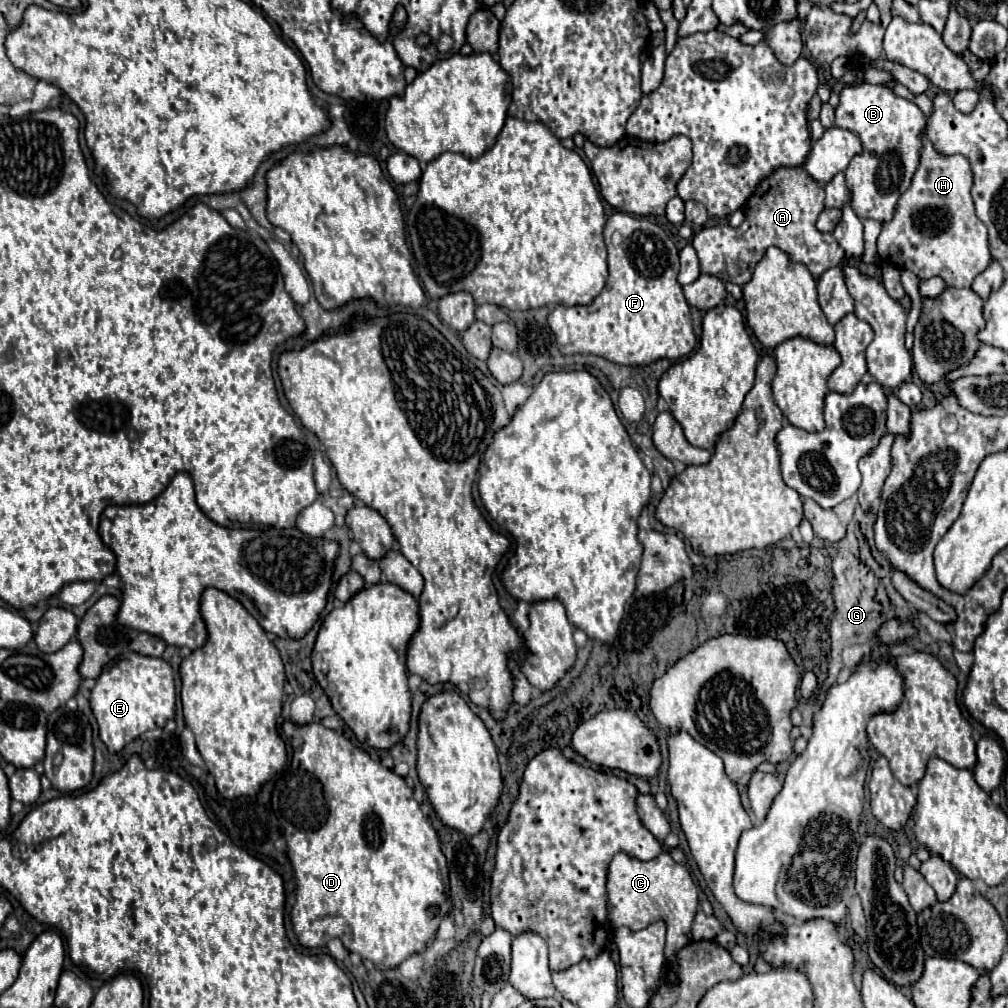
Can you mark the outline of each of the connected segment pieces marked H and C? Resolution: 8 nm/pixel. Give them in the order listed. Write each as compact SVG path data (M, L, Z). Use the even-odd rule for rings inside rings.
M922 135L922 159L920 167L912 179L912 185L898 199L892 221L882 225L882 233L878 237L878 255L882 261L894 263L898 269L912 271L918 279L930 279L934 275L942 277L948 287L972 287L972 281L992 263L992 255L988 249L988 231L986 225L976 217L974 201L972 201L972 169L962 155L942 157L936 153L928 137Z
M666 851L648 863L640 863L630 855L616 855L608 869L608 917L614 929L628 927L640 931L656 921L666 923L665 957L669 968L676 965L678 951L692 941L690 931L698 911L698 889L688 869L676 863Z

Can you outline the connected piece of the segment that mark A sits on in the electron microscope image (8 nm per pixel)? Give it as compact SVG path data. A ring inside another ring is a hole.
M784 167L768 175L748 201L744 223L734 229L730 225L706 227L694 235L694 249L700 259L700 273L714 275L722 281L744 285L752 279L756 263L768 247L778 247L788 253L792 263L804 263L814 279L826 269L836 267L846 257L832 233L820 233L816 219L824 209L824 189L802 167Z

